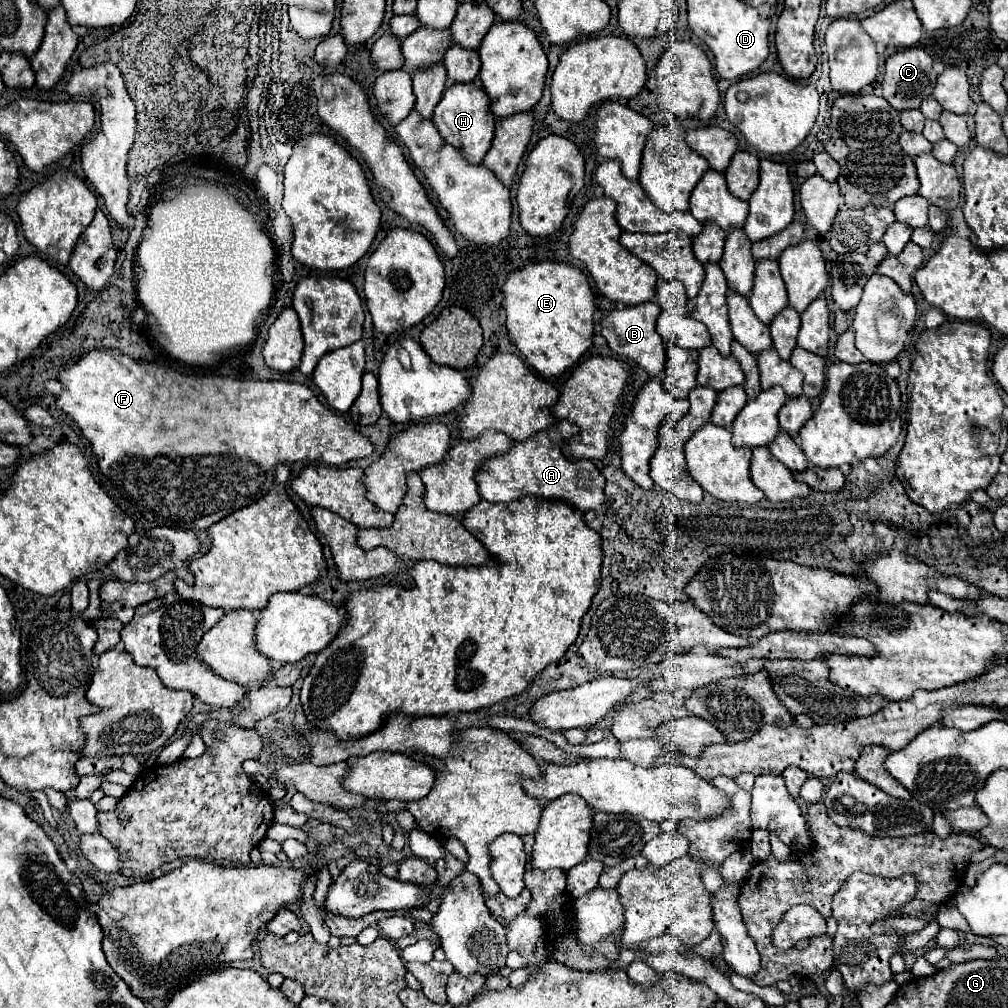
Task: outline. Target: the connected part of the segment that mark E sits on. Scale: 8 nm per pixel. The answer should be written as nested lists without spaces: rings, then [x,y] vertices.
[[[555,261],[525,265],[523,269],[511,271],[507,275],[507,281],[503,285],[503,295],[505,295],[503,307],[505,307],[505,313],[507,313],[505,327],[511,335],[511,341],[515,343],[515,347],[521,351],[521,355],[527,359],[527,363],[539,375],[551,377],[551,375],[565,373],[591,347],[595,303],[593,303],[593,291],[589,287],[589,281],[581,273],[581,269],[565,265],[565,263],[555,263]]]

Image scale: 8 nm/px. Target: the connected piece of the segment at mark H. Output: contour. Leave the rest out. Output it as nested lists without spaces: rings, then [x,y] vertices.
[[[453,83],[445,89],[439,105],[435,107],[433,113],[433,123],[439,129],[439,133],[443,133],[443,139],[451,145],[455,145],[457,149],[463,151],[463,155],[469,159],[469,163],[479,165],[485,157],[485,153],[491,147],[493,135],[495,135],[495,115],[491,113],[489,107],[489,97],[485,93],[485,89],[477,83]]]

